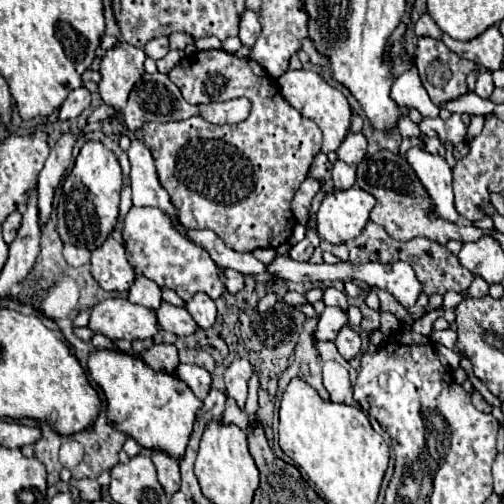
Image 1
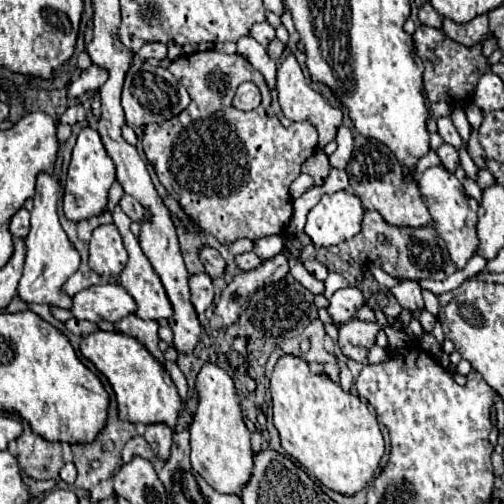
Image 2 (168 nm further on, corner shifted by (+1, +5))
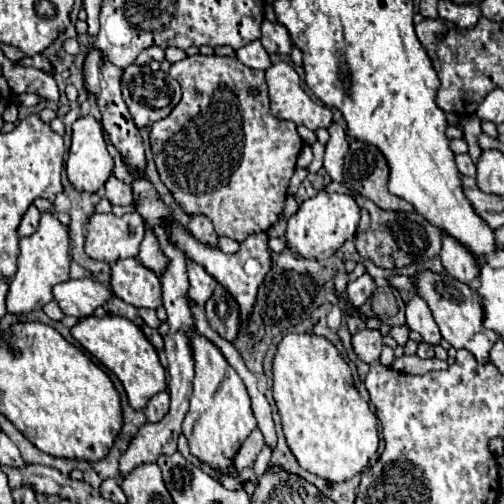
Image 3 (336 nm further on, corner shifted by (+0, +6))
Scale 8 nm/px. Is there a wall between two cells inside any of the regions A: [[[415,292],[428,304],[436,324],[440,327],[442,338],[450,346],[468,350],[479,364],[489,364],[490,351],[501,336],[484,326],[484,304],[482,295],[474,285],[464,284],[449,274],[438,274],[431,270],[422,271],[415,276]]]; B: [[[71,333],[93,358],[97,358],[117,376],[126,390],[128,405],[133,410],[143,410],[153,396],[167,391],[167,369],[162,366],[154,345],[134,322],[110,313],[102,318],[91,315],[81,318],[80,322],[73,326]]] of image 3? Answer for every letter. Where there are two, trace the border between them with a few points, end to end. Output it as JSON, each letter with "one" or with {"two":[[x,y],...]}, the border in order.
{"A":"one","B":"one"}

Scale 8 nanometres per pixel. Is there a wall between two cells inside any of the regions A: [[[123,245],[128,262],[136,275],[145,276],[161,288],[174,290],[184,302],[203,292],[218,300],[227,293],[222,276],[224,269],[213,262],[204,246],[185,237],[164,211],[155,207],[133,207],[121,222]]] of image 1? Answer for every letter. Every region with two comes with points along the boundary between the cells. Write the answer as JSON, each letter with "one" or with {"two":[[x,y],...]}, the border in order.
{"A":"one"}

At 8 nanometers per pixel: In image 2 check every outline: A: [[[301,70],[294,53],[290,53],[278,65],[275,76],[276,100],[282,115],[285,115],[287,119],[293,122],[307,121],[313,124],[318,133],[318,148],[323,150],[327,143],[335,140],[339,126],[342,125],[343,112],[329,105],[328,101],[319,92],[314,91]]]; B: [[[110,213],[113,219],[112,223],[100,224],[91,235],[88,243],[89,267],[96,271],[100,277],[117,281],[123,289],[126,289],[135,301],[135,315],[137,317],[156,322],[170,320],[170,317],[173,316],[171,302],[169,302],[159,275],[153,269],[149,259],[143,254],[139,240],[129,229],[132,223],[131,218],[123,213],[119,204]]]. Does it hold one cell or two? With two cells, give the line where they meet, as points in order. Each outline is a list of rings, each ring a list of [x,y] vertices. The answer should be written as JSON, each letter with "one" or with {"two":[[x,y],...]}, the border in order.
{"A":"one","B":{"two":[[113,222],[122,239],[127,256],[126,263],[119,273],[117,280]]}}

